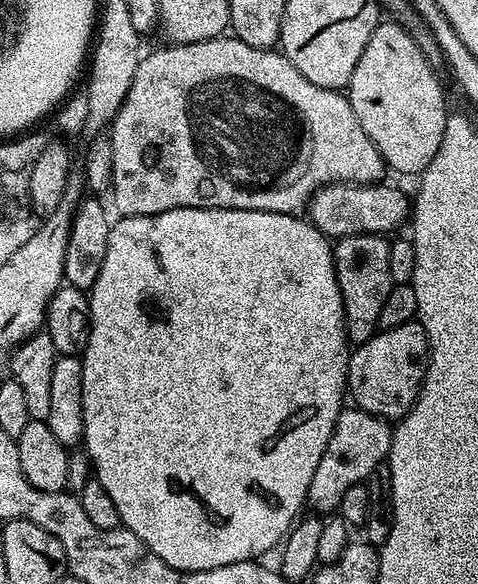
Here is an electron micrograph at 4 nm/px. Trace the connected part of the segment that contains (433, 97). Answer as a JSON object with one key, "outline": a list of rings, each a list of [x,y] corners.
{"outline":[[[379,23],[372,31],[372,39],[368,39],[368,47],[364,47],[364,55],[360,55],[356,71],[352,71],[348,96],[364,135],[376,143],[387,166],[393,172],[395,169],[398,173],[421,175],[440,151],[440,139],[444,139],[446,97],[413,35],[401,24],[393,24]]]}

